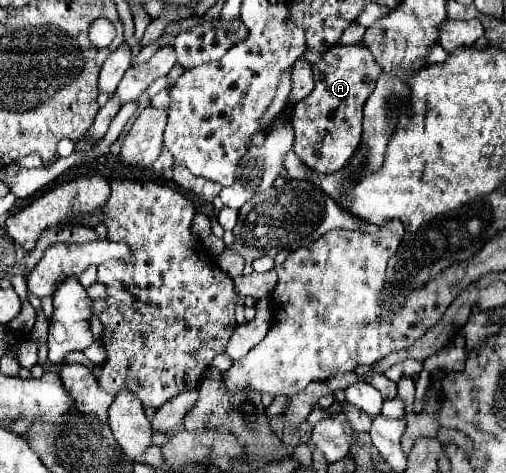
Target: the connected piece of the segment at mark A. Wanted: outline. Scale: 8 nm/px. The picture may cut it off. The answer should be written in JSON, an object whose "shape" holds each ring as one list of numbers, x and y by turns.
{"shape":[[364,41,354,45,334,45,312,63,314,91,292,109,294,151,316,173,336,173,356,153,362,137,362,107,374,91,380,63]]}

